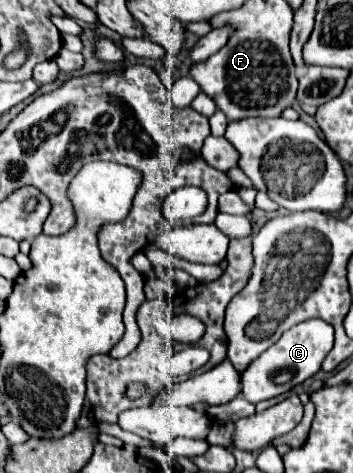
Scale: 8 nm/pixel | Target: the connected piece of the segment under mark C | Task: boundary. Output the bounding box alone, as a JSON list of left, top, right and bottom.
[242,320,334,404]

